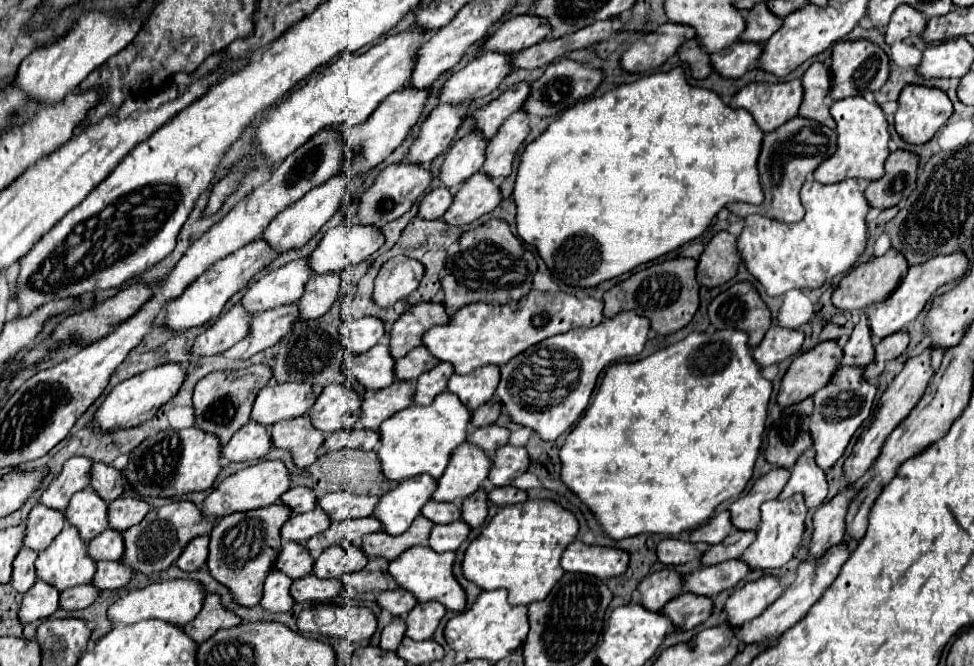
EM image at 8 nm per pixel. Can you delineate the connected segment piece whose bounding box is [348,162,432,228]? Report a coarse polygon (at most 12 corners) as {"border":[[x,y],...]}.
{"border":[[386,166],[348,224],[384,228],[406,214],[432,174]]}

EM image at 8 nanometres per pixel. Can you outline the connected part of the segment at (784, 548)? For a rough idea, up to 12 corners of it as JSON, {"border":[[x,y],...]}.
{"border":[[798,494],[764,502],[756,540],[738,556],[750,570],[784,566],[802,542]]}

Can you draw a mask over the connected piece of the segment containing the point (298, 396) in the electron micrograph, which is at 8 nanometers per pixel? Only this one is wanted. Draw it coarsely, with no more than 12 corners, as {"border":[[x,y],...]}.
{"border":[[286,382],[264,386],[250,418],[262,426],[300,418],[314,390]]}

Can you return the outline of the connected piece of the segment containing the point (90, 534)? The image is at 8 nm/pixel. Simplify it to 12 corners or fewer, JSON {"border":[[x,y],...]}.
{"border":[[90,488],[72,496],[64,518],[90,542],[106,528],[106,502]]}

